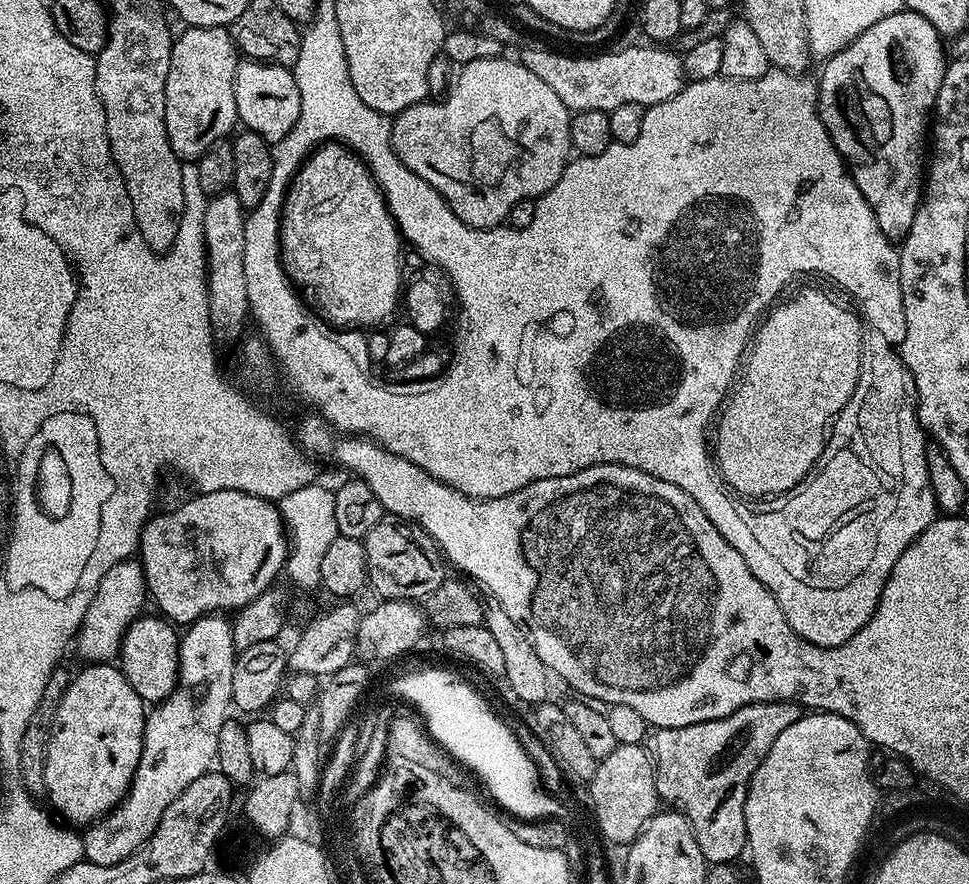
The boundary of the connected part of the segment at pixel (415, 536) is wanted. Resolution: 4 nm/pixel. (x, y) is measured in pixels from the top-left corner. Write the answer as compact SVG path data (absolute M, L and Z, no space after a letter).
M385 515L363 538L368 584L385 600L423 601L446 579L445 561L432 537L418 524Z

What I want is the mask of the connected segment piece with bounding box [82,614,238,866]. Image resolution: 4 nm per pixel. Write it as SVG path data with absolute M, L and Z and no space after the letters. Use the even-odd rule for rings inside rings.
M223 615L204 616L187 625L180 637L180 677L176 689L147 713L142 754L128 795L107 816L83 829L84 859L98 866L126 862L158 830L166 806L194 778L202 778L216 764L218 734L230 718L228 708L232 704L237 655L232 625Z

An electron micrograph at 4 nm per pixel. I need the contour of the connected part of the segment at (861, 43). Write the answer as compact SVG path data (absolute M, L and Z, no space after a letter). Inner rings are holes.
M901 10L890 14L890 18L882 18L882 22L874 22L874 26L870 26L870 30L866 30L862 36L854 38L854 42L850 42L850 46L838 50L823 61L824 73L820 76L820 84L818 83L820 120L824 124L824 129L828 131L828 136L834 142L834 146L844 157L848 165L848 173L854 178L858 190L862 190L862 198L866 198L866 202L870 202L870 210L874 210L874 218L878 218L878 226L882 230L882 234L886 234L886 238L893 242L903 241L904 235L910 230L910 222L914 222L914 214L922 199L922 189L926 183L926 141L930 136L930 121L934 116L938 90L942 86L944 77L946 67L944 52L946 56L946 44L940 32L934 30L934 26L930 26L930 22L926 22L926 18L922 18L922 14Z

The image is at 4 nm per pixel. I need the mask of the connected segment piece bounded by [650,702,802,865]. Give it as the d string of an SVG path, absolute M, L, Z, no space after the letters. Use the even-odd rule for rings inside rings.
M792 702L747 704L726 718L677 728L657 728L651 733L656 789L671 811L684 816L709 865L732 864L745 855L746 814L744 803L754 770L766 758L774 738L802 715Z

